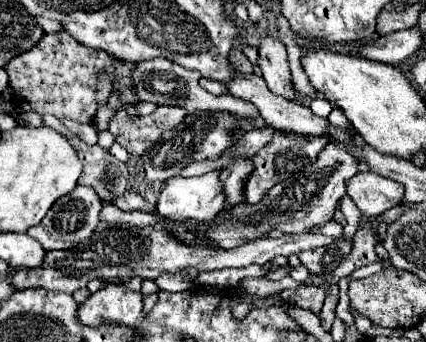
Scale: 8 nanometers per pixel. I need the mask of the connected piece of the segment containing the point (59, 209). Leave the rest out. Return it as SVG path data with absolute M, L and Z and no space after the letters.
M77 186L71 194L63 196L59 202L55 202L51 206L51 210L47 212L47 216L33 228L27 230L29 236L33 236L41 246L43 250L67 250L67 248L73 248L77 246L79 242L83 242L85 238L89 238L95 230L95 226L99 224L99 212L101 212L101 206L103 202L99 200L97 192L93 188L87 188L87 186Z

